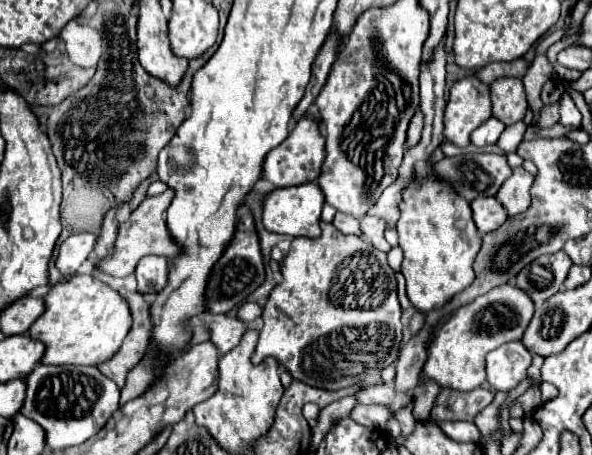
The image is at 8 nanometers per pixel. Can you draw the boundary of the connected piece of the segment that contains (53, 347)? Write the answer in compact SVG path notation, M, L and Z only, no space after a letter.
M74 274L70 280L54 284L44 296L44 306L44 314L28 330L30 338L46 346L40 364L98 366L118 352L132 326L126 300L90 274Z

